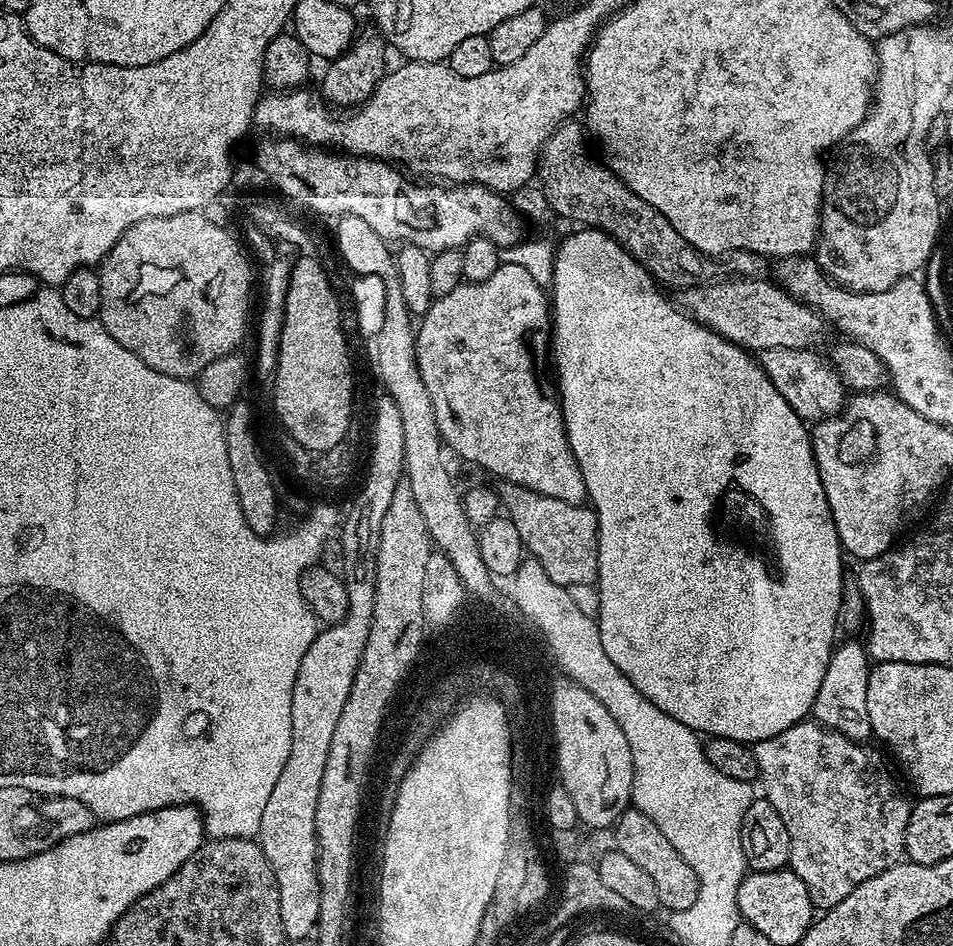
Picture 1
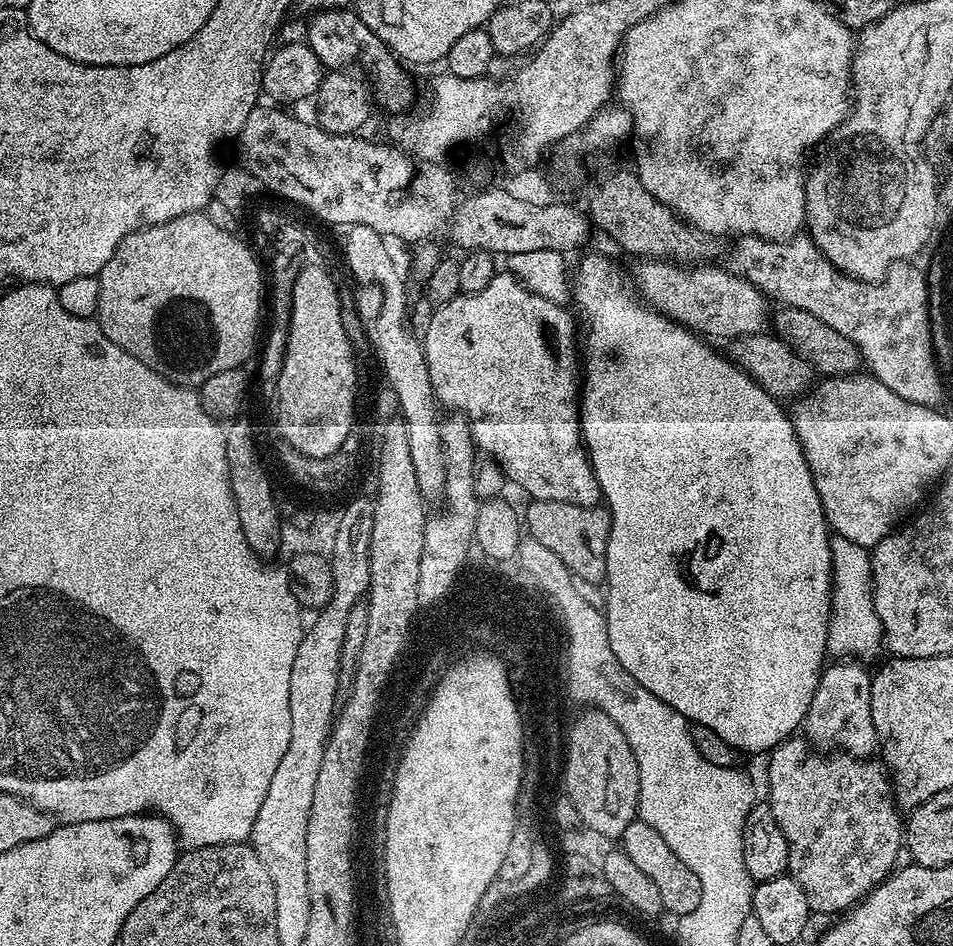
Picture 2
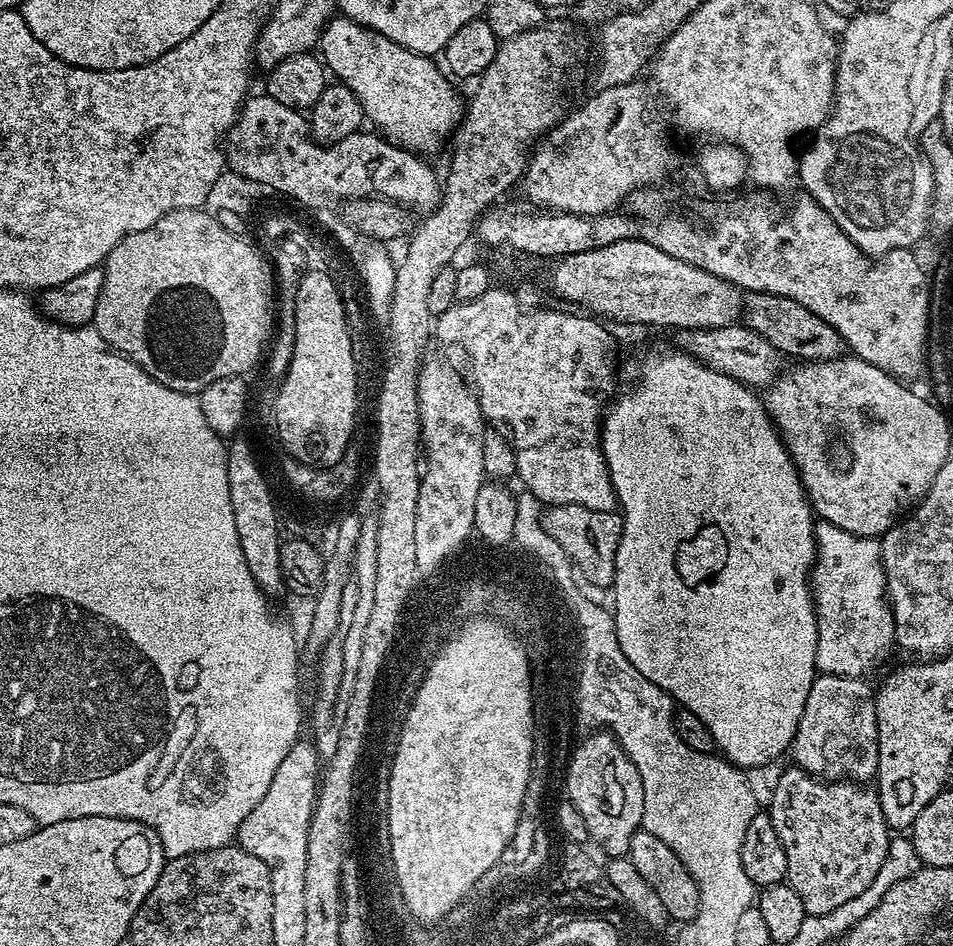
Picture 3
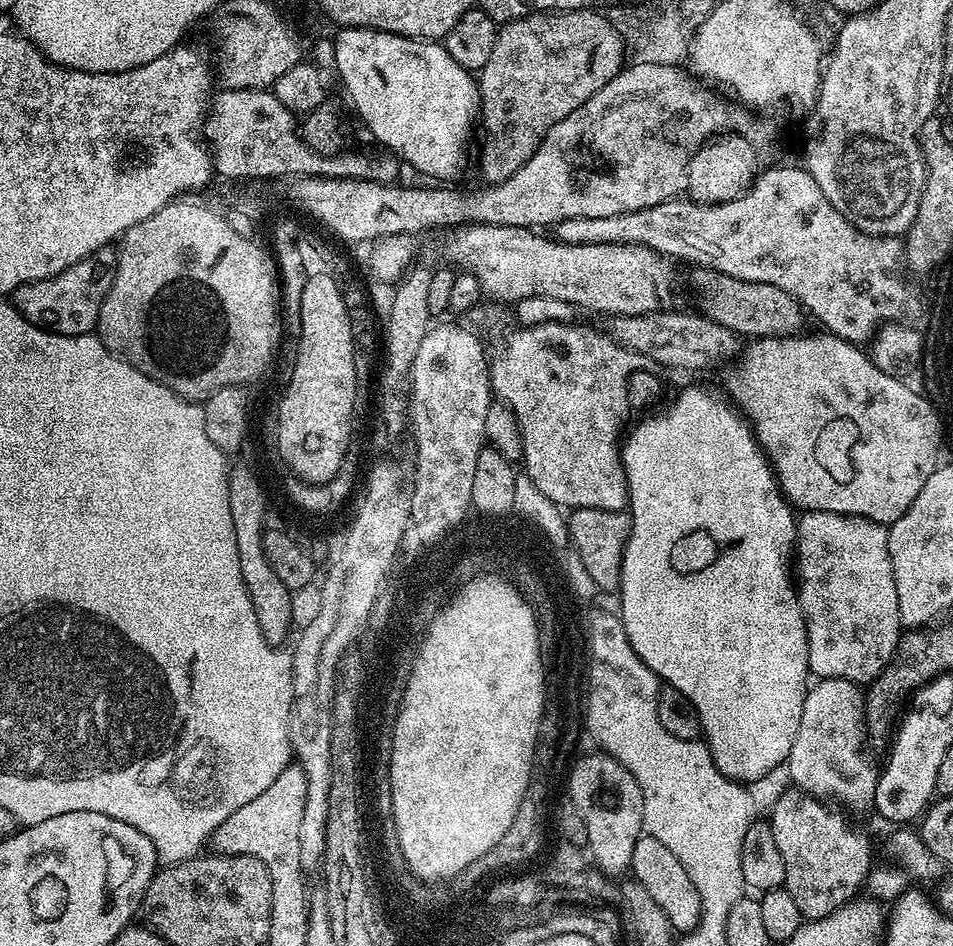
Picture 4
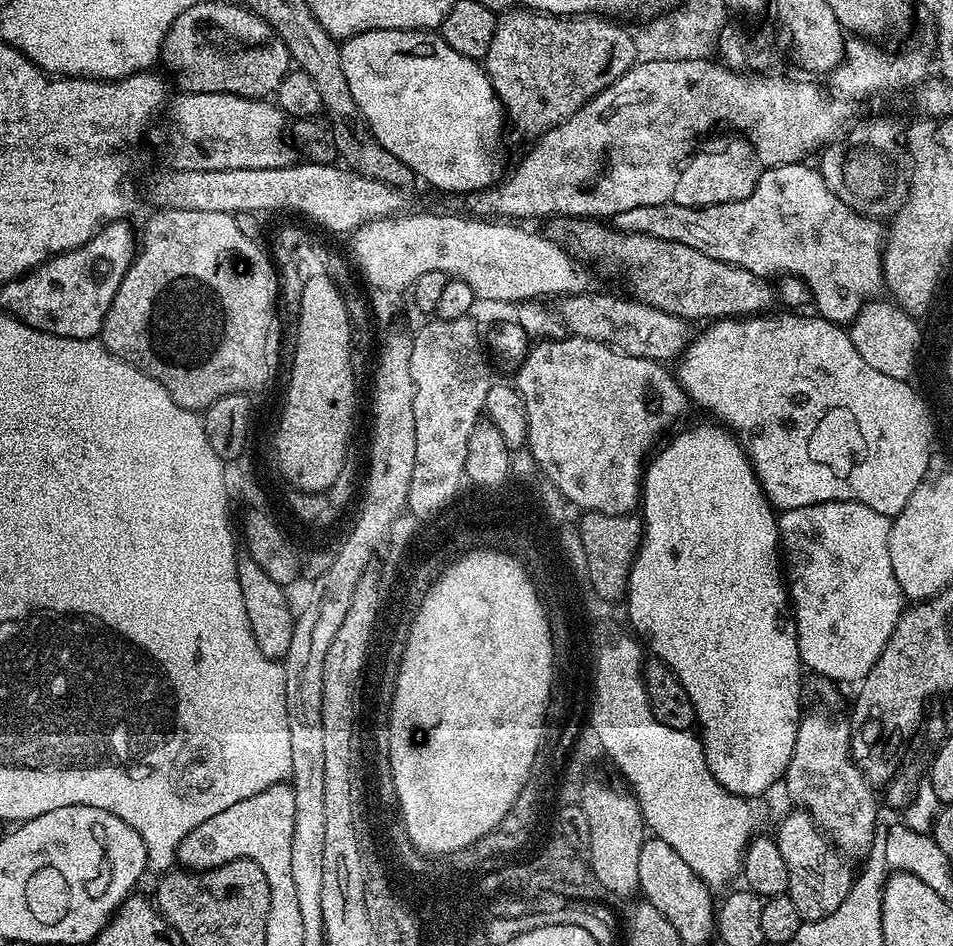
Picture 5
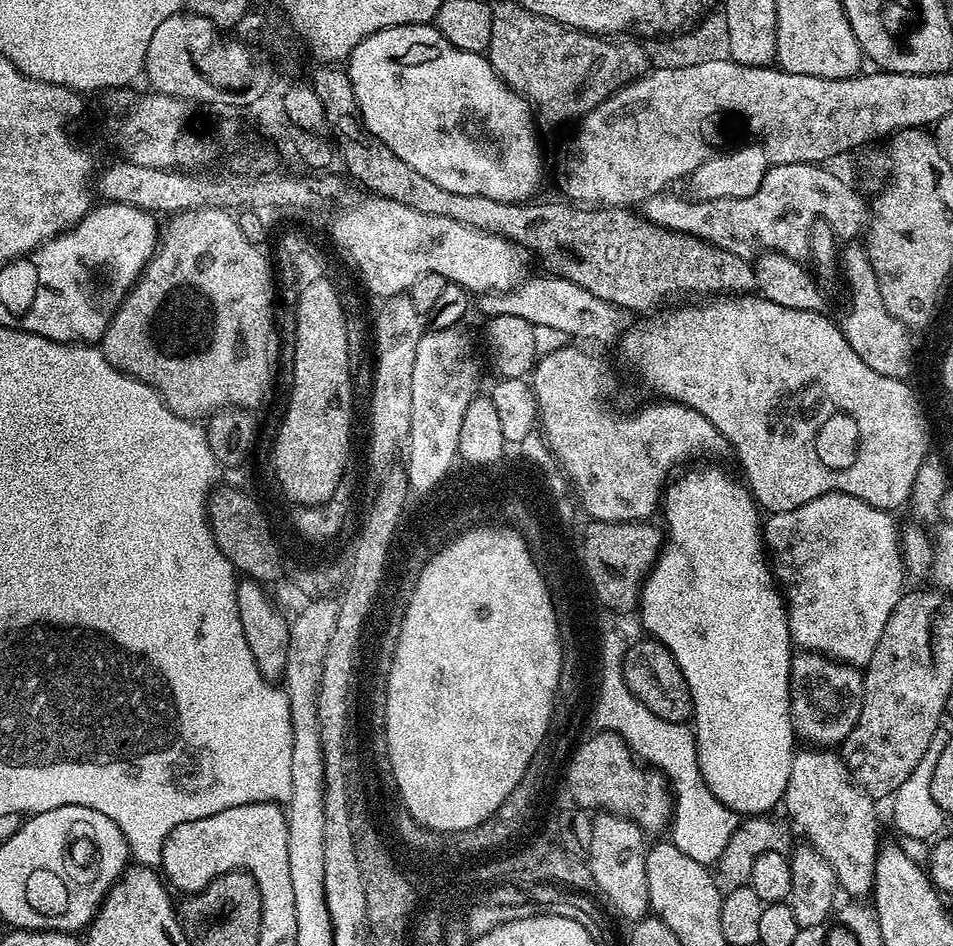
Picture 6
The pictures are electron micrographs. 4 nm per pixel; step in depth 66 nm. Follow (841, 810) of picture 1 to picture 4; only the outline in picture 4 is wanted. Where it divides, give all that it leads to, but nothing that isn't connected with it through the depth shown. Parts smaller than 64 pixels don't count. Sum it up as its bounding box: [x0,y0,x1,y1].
[770,786,874,921]

